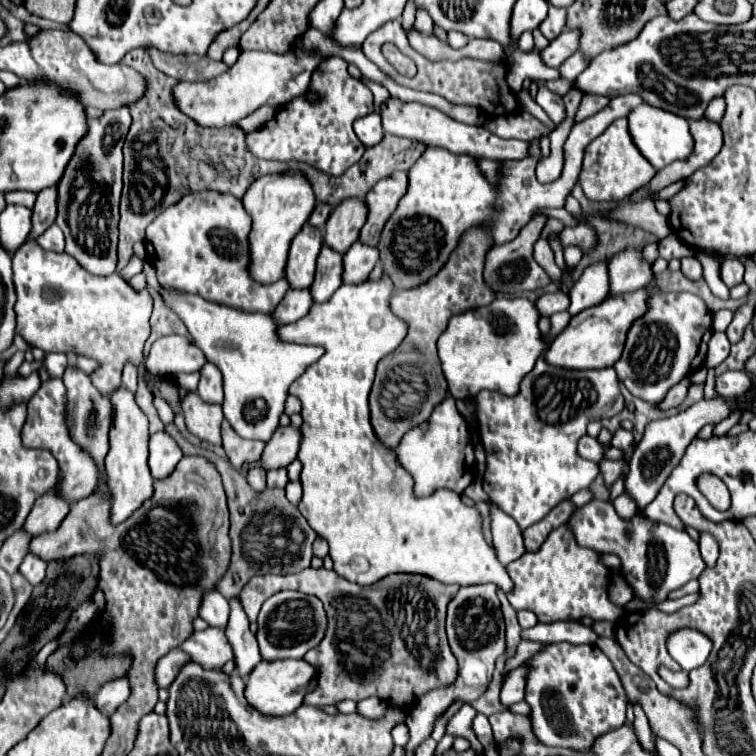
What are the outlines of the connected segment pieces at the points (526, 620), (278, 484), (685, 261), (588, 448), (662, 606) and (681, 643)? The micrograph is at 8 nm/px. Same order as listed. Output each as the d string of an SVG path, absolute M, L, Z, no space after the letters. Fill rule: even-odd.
M520 610L517 612L517 620L522 629L528 629L536 625L537 616L530 610Z
M278 468L278 470L270 470L268 478L266 478L266 486L268 488L284 488L288 484L288 474L286 468Z
M694 256L682 258L680 264L682 264L680 270L682 270L682 274L684 274L688 280L698 280L698 278L702 278L702 266L700 266L700 262L698 262Z
M584 436L580 442L578 442L578 454L586 460L594 460L594 462L600 462L606 454L606 448L604 444L598 440L598 438L592 438L592 436Z
M696 592L694 594L690 594L687 596L684 596L680 599L676 600L666 600L664 602L661 602L660 604L653 604L653 607L656 607L658 610L665 612L665 613L672 613L676 610L680 610L680 608L683 608L684 606L693 604L696 600L698 600L700 596L699 592Z
M680 628L668 634L666 648L682 670L688 672L706 662L712 650L712 640L696 628Z

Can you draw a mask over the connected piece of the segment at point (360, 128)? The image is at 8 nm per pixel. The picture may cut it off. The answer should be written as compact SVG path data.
M372 112L364 118L358 118L353 123L354 132L358 136L358 140L368 148L368 146L376 146L382 142L384 138L384 130L382 130L382 122L380 122L380 114Z

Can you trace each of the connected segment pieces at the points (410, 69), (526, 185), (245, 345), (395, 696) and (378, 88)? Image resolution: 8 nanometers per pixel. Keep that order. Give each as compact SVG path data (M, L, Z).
M384 44L384 58L396 68L396 72L400 72L402 76L414 76L416 74L416 66L410 58L406 58L394 44Z
M638 94L616 96L604 110L582 122L576 122L564 142L562 176L554 184L536 182L534 164L538 162L538 140L530 142L530 156L518 161L500 162L503 172L496 187L484 176L476 158L452 154L444 148L426 148L416 164L408 170L408 190L398 202L396 212L392 214L392 218L388 218L388 224L384 224L384 230L380 232L378 252L384 274L392 278L396 290L422 286L440 272L466 230L474 226L486 226L486 230L494 238L494 244L506 244L518 236L518 232L530 222L532 214L538 208L562 208L566 196L578 180L584 148L614 120L628 116L630 110L634 110L638 104L642 104L642 98Z
M160 286L160 296L164 304L186 324L190 336L194 338L194 344L204 352L208 362L212 362L220 372L224 380L224 418L230 422L230 426L246 440L264 440L274 434L278 428L278 418L284 410L284 400L288 396L288 386L310 366L314 364L324 350L320 346L298 346L298 344L286 344L276 338L276 324L270 318L270 314L258 314L258 312L244 312L236 310L224 304L216 304L210 300L204 300L196 294L170 294L170 290L164 290Z
M308 568L300 570L300 574L264 574L250 578L248 584L240 592L242 606L246 610L246 616L250 622L256 620L260 606L266 598L280 590L300 590L304 594L314 594L322 600L326 618L328 618L328 630L318 646L308 650L304 660L310 666L316 666L316 688L306 694L304 702L312 706L334 706L336 702L350 698L354 702L360 702L363 698L384 698L392 708L410 712L422 694L430 692L432 688L450 686L452 680L456 680L458 674L458 662L454 654L450 652L446 630L444 630L444 618L446 618L446 606L452 600L452 596L460 590L460 586L444 586L442 582L436 582L434 578L424 578L420 574L390 574L380 578L380 582L374 582L372 586L358 586L348 582L346 578L340 578L336 570L322 568Z
M364 80L364 84L366 84L366 86L372 90L372 94L374 94L374 110L380 112L382 104L388 102L388 98L390 98L388 90L386 90L382 84L376 84L376 82L372 82L372 80Z

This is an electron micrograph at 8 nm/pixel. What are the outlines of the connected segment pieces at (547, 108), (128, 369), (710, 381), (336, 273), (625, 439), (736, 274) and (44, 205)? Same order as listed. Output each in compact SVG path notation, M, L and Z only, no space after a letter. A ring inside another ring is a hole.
M543 88L540 94L537 94L536 101L540 106L542 106L542 110L550 116L550 120L554 122L554 124L558 124L558 122L562 122L564 120L564 116L566 116L566 110L564 110L564 104L562 104L562 98L555 94L554 92L548 90L547 88Z
M126 364L126 366L124 366L122 384L124 384L132 394L136 394L136 390L138 390L138 370L136 370L132 364Z
M709 369L707 372L707 379L704 386L704 398L706 398L706 400L714 400L714 398L722 398L722 396L718 396L718 394L716 394L714 369Z
M322 246L316 262L316 276L310 286L314 302L326 302L342 286L342 254Z
M624 428L616 430L614 436L612 436L612 446L622 448L622 450L626 452L626 454L624 454L624 460L630 460L632 452L634 452L634 438L632 438L632 432L628 432L628 430L624 430Z
M726 258L722 262L722 270L720 270L720 276L724 280L724 284L730 288L730 286L736 286L742 282L742 276L744 276L744 264L736 258Z
M56 186L38 192L32 208L32 230L30 238L38 238L56 218Z

